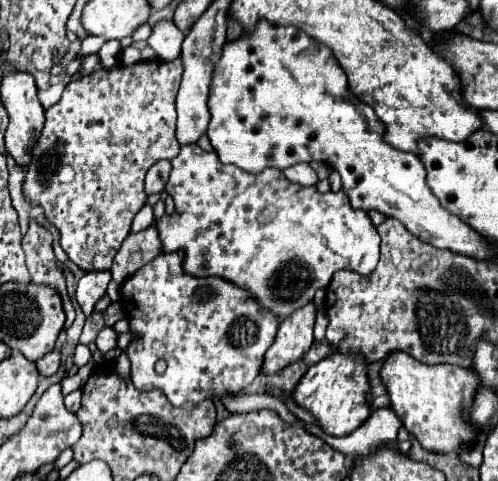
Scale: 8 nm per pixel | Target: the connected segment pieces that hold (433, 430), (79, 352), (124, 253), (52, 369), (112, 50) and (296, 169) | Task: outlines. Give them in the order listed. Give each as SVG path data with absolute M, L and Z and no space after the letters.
M394 351L384 359L380 379L388 391L394 413L402 419L402 425L414 435L422 447L442 453L460 453L460 443L470 443L478 437L474 427L466 423L466 403L478 387L478 377L458 365L426 365L414 361L402 351Z
M78 345L76 351L74 351L74 365L76 365L76 367L82 367L82 365L86 365L86 363L90 361L90 357L92 357L90 347L86 347L86 345Z
M154 225L148 227L146 231L130 233L114 257L114 263L110 269L112 279L118 285L122 285L126 279L130 279L130 275L134 275L138 269L142 269L154 257L158 257L160 247L162 247L162 243L158 239L158 231Z
M58 349L50 351L48 355L44 355L42 359L36 361L36 367L38 367L38 373L40 373L42 377L54 375L54 373L58 371L58 367L60 367L60 351L58 351Z
M106 41L106 43L102 45L100 53L98 53L98 55L100 55L100 63L102 63L102 67L106 67L106 69L108 69L108 67L118 65L118 63L120 63L121 50L120 41Z
M298 163L298 165L290 167L290 169L284 169L284 175L290 181L300 183L300 185L316 185L316 181L318 181L314 169L308 163Z

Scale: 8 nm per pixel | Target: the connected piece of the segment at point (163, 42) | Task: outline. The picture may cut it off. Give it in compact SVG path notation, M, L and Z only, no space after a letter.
M158 21L152 27L148 45L156 51L158 59L174 61L180 55L180 45L184 41L184 33L174 25L174 21Z

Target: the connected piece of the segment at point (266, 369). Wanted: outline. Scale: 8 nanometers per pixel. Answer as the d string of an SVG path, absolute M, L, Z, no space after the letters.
M310 303L310 307L302 307L302 311L294 311L290 319L284 319L278 327L276 341L274 345L266 351L264 363L262 363L262 373L264 375L276 375L290 363L300 361L310 345L314 343L312 329L314 329L314 317L316 309Z

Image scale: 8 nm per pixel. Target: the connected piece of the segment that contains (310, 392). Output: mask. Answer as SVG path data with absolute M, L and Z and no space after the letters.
M334 353L320 363L312 365L306 375L298 381L292 391L292 399L296 405L314 415L320 423L322 431L332 437L344 437L354 431L354 427L362 425L362 419L370 415L370 385L366 377L366 363L362 357L350 357L342 353Z

